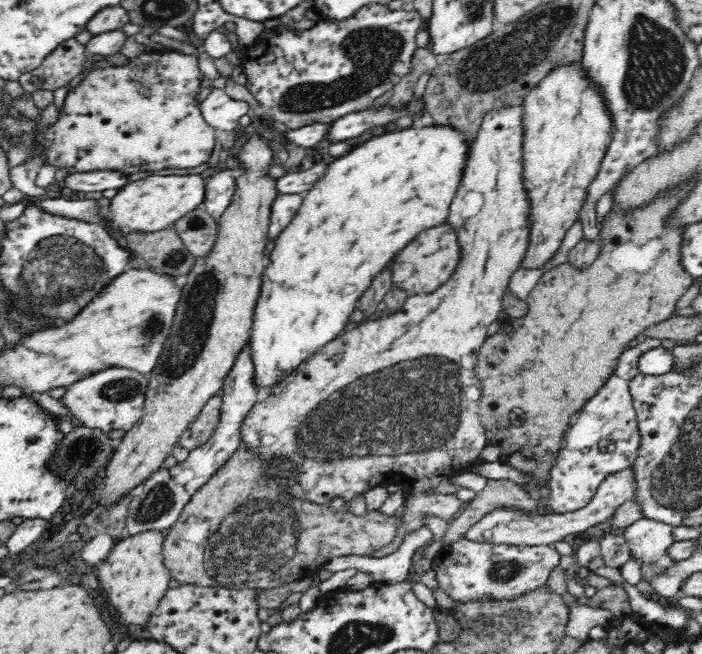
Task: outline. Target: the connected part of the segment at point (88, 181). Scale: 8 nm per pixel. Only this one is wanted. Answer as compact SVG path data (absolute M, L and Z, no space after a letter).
M90 171L85 173L74 173L69 179L65 180L66 186L74 190L76 193L80 194L86 192L102 192L110 188L110 190L119 190L124 188L128 184L128 176L118 172L118 171Z

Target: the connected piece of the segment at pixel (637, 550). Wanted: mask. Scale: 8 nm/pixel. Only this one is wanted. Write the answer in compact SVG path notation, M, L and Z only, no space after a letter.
M644 517L625 528L623 535L631 557L641 564L641 580L650 582L656 574L676 564L668 557L668 548L675 542L672 530L672 525Z

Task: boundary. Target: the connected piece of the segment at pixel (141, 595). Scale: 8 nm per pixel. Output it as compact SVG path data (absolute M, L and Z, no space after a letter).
M148 530L148 532L140 532L136 536L118 540L106 556L106 560L103 560L94 570L112 610L116 612L118 620L124 626L147 624L160 599L169 589L168 582L170 582L171 576L163 561L165 536L166 534L157 530Z

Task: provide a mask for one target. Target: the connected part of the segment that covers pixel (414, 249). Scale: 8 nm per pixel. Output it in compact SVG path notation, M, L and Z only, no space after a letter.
M444 222L440 226L434 226L430 230L420 232L416 240L412 240L398 256L392 268L392 278L394 286L400 288L410 295L429 294L436 292L442 284L451 280L456 267L461 260L461 247L456 236L456 230L452 230L452 224Z

